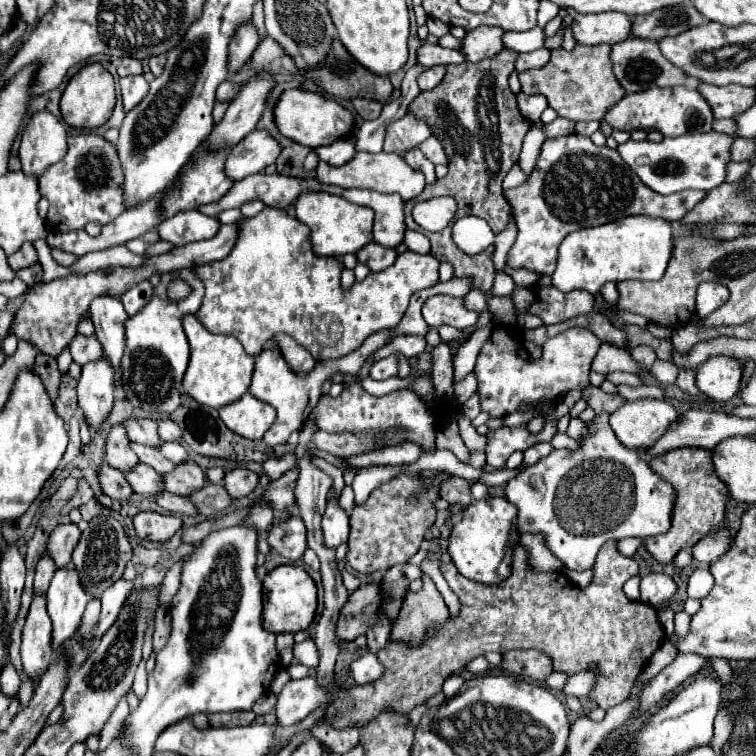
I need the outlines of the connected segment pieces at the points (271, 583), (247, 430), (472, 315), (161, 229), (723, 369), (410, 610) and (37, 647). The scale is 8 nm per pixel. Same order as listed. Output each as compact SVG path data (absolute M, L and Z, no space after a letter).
M282 565L270 571L264 579L264 629L272 633L298 633L308 629L308 625L316 617L316 583L302 569L294 565Z
M248 393L248 395L244 395L244 399L238 399L236 403L222 407L220 419L236 435L260 441L262 435L274 423L276 411L272 411L272 407L268 407L268 403L260 403L260 399L256 399Z
M434 295L434 297L426 299L426 303L422 307L422 315L430 327L450 325L456 329L476 325L478 317L480 317L480 313L466 309L464 301L460 297L452 297L452 295Z
M184 211L176 213L172 219L166 219L158 225L158 233L164 241L172 245L186 245L192 241L212 239L220 229L218 217L204 215L200 211Z
M710 357L696 369L696 383L714 401L728 401L740 391L742 363L732 357Z
M422 573L422 589L406 591L398 619L392 623L390 641L404 643L408 647L420 647L424 643L424 631L442 627L450 619L448 607L436 589L434 581Z
M34 595L24 633L22 633L22 663L28 677L38 679L40 671L46 671L52 661L52 623L46 611L46 597Z

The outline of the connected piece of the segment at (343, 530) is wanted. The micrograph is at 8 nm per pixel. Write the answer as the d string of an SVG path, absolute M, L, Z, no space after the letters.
M336 497L326 501L326 509L322 513L322 531L328 547L338 547L340 543L348 541L348 535L350 535L348 513L340 507Z

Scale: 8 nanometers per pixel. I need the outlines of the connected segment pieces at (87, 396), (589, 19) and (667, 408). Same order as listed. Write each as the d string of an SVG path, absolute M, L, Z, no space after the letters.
M100 355L98 361L90 361L82 367L82 377L78 379L78 403L80 403L80 413L86 417L90 423L92 431L98 431L100 423L108 417L112 403L114 403L114 369L108 363L104 355Z
M576 11L572 15L572 33L576 43L580 45L600 45L600 43L620 43L628 39L632 21L624 13L596 13L596 15L580 15Z
M662 399L626 401L610 415L618 441L634 451L648 451L678 419L678 411Z

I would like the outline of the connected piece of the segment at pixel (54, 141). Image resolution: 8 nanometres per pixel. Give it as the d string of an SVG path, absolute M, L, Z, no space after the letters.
M50 111L32 113L22 131L18 149L24 173L42 175L46 167L58 163L58 159L64 157L64 151L66 151L64 125Z

